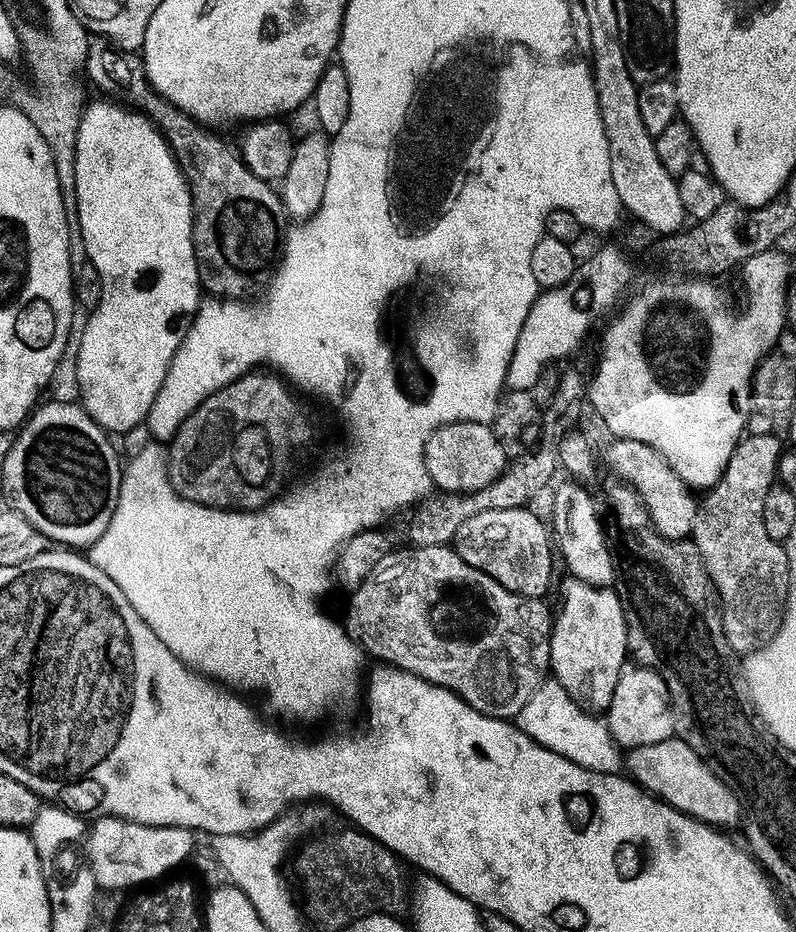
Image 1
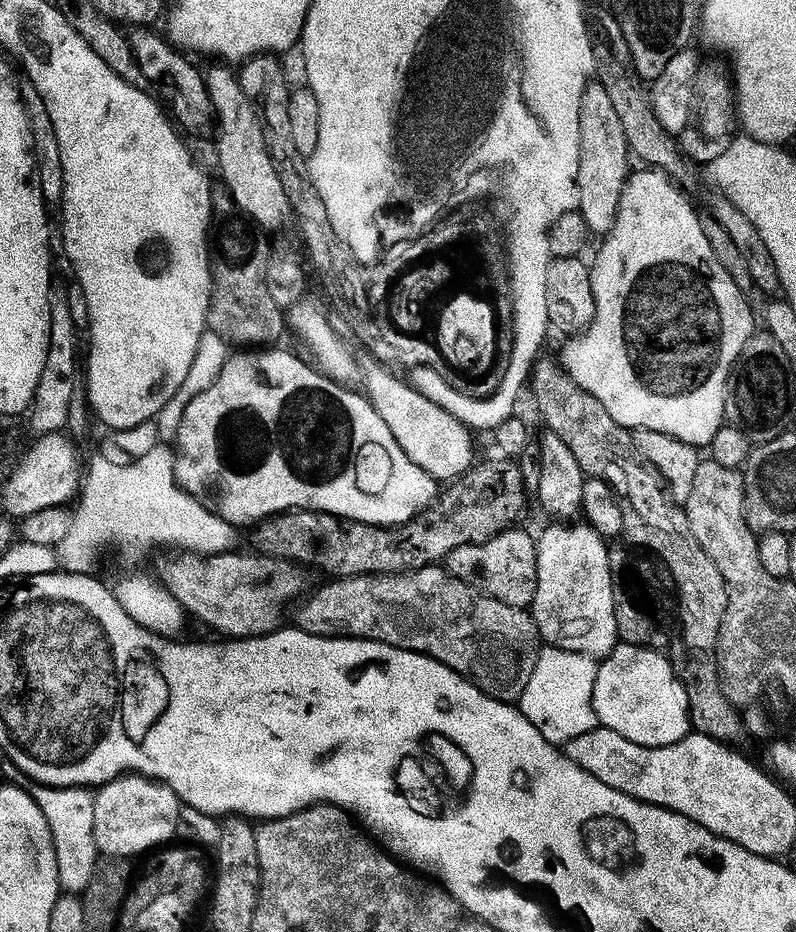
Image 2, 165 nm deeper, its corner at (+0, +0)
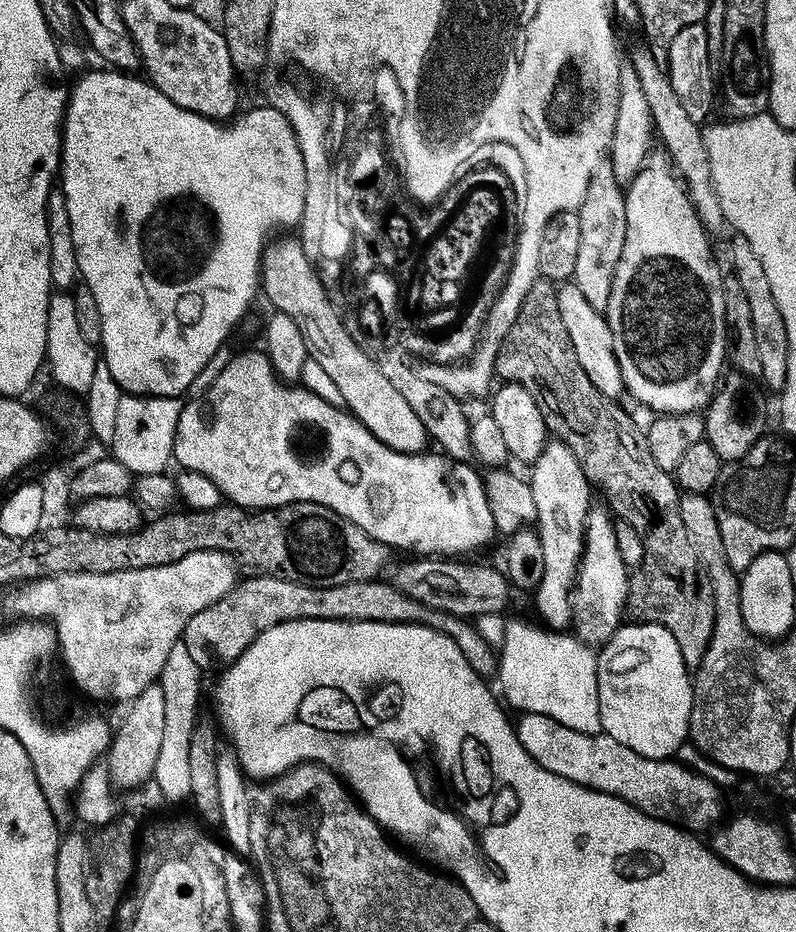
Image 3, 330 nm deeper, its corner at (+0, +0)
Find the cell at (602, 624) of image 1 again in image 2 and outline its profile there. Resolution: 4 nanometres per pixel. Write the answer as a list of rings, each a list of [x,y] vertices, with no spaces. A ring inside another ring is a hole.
[[[552,522],[536,540],[536,565],[538,566],[538,582],[534,590],[534,598],[530,611],[536,629],[540,632],[541,641],[545,645],[581,652],[593,658],[603,658],[616,647],[616,607],[612,593],[612,565],[610,551],[602,537],[587,523]]]

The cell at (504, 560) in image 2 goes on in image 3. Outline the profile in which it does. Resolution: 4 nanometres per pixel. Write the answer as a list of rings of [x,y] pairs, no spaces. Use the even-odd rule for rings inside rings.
[[[414,558],[405,564],[397,563],[390,576],[392,587],[411,600],[417,600],[428,608],[446,612],[450,616],[473,618],[500,612],[508,604],[508,580],[499,568],[488,564],[463,564],[460,558]]]

